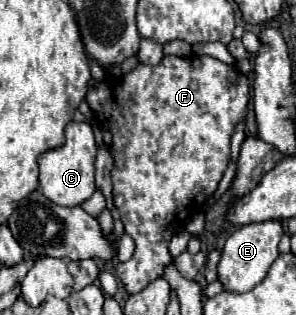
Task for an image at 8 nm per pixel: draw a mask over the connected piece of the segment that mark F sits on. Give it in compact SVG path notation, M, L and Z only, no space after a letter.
M165 56L157 66L137 64L137 68L125 74L117 84L89 82L87 102L97 118L101 118L103 128L113 134L113 202L121 210L125 232L135 240L135 254L117 266L117 278L129 294L137 294L163 276L163 270L173 264L173 256L169 254L173 234L215 194L231 160L231 134L247 116L249 80L235 66L223 64L213 56Z

